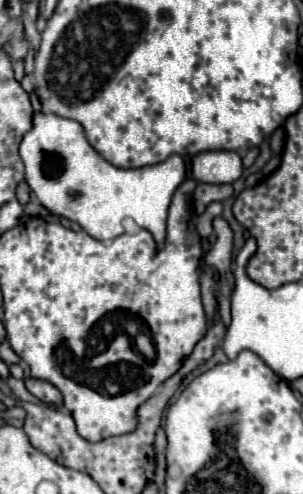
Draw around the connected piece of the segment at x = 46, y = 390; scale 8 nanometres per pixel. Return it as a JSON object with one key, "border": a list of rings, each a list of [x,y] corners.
{"border":[[[30,378],[30,380],[26,380],[26,388],[28,388],[36,398],[40,398],[42,402],[54,404],[54,406],[62,406],[62,394],[60,394],[60,390],[54,388],[52,384],[42,382],[42,380],[36,380],[36,378]]]}

